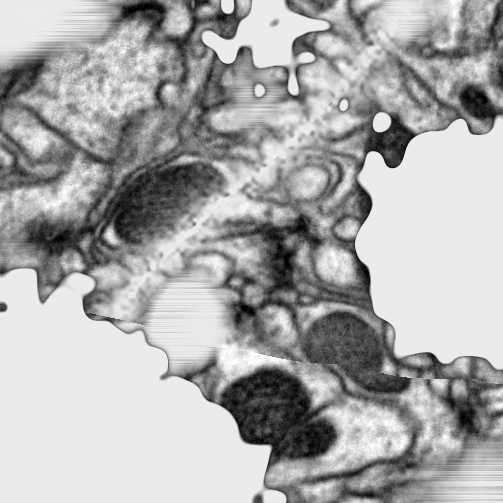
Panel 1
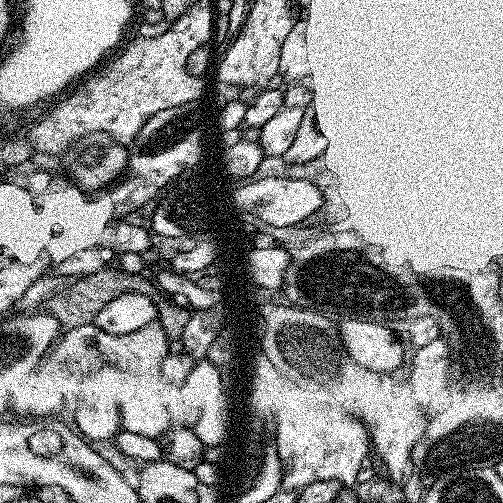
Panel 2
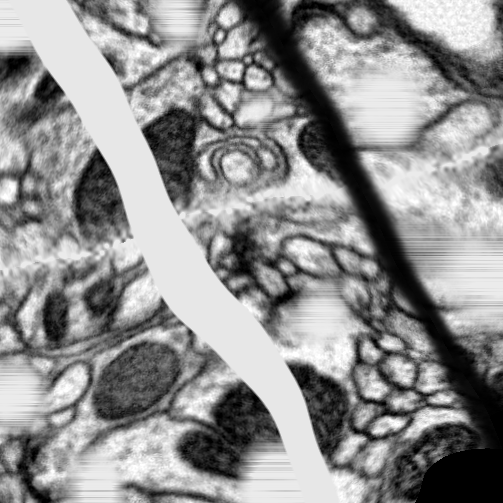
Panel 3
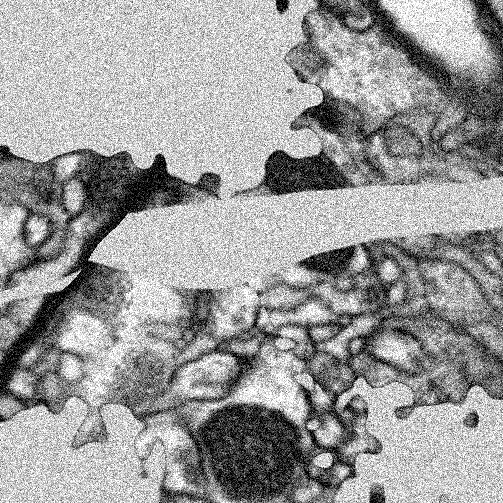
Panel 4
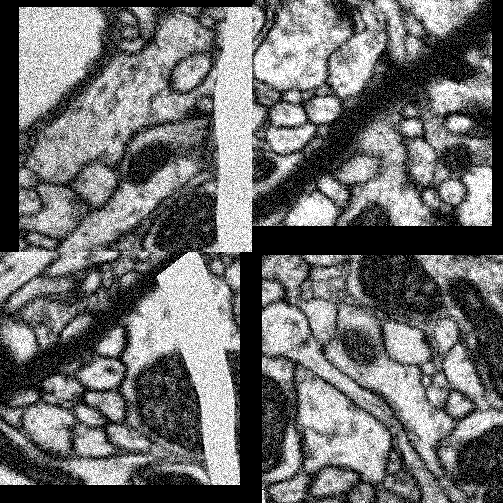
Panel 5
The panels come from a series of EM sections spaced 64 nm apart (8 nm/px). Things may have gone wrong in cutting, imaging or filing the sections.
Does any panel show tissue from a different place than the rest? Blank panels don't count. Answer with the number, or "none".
none

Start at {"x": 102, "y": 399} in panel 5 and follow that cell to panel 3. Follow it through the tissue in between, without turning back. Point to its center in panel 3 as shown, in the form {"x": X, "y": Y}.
{"x": 364, "y": 413}

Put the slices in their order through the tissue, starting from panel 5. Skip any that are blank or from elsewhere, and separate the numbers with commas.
5, 2, 4, 1, 3

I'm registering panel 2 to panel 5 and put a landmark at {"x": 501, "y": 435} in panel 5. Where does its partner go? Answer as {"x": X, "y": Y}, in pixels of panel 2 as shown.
{"x": 466, "y": 431}

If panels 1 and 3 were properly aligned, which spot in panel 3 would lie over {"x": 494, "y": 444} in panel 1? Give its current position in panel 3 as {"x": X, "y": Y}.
{"x": 0, "y": 480}

